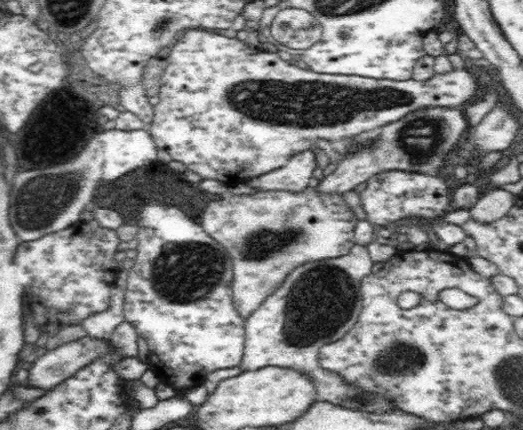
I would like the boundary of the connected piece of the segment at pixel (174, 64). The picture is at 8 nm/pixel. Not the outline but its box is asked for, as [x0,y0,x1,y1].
[147,30,481,186]

